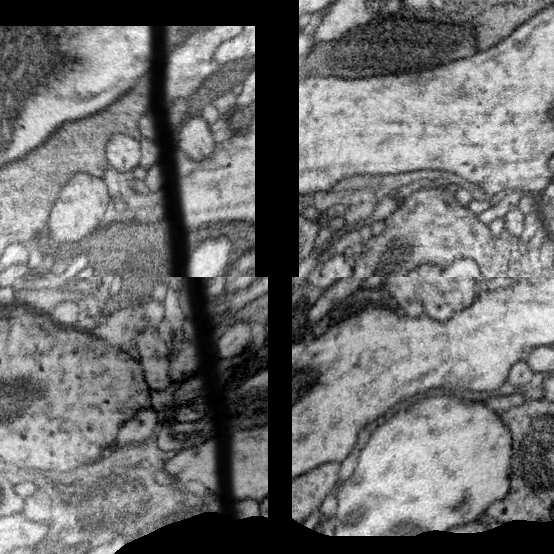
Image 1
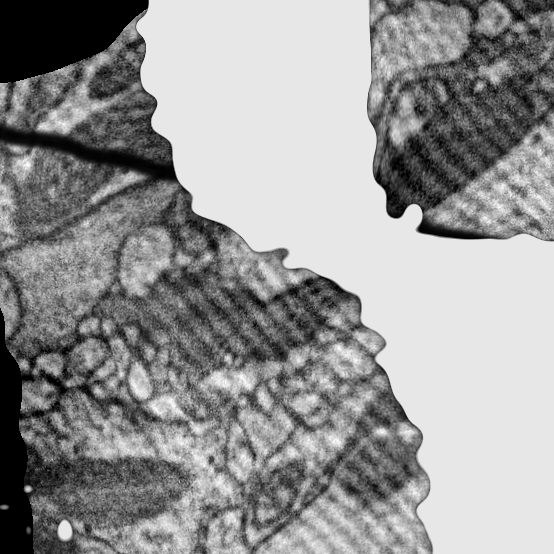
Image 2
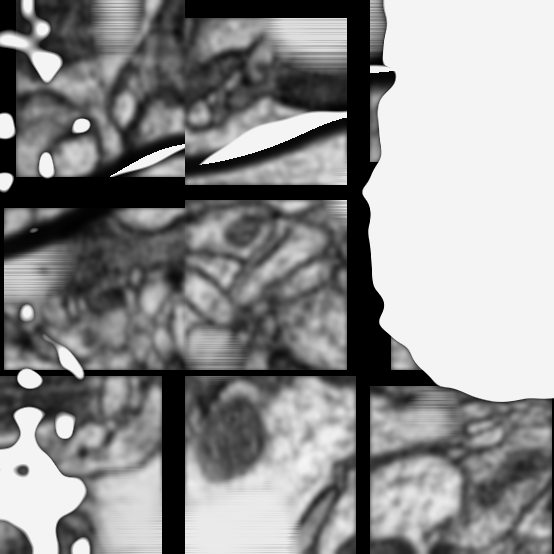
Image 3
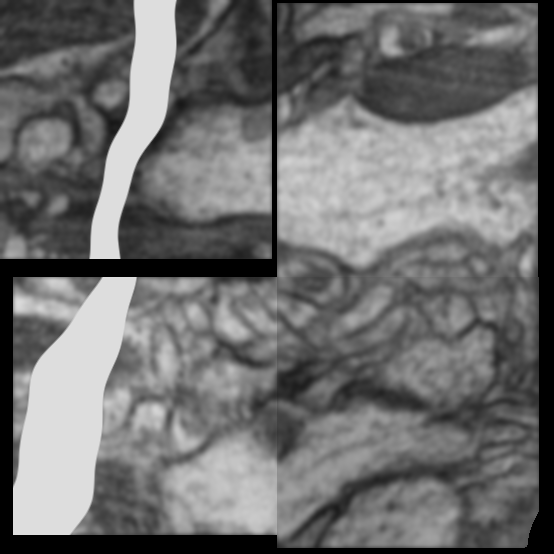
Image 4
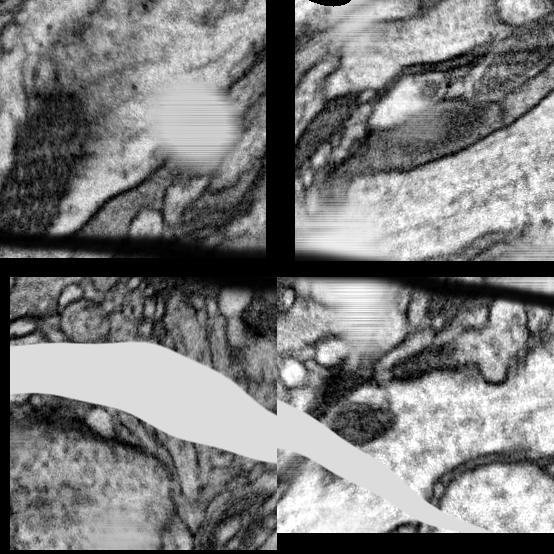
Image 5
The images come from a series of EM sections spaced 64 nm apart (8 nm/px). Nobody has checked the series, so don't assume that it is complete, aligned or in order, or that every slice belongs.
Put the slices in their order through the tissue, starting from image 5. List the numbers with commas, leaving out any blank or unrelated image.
5, 1, 2, 4, 3

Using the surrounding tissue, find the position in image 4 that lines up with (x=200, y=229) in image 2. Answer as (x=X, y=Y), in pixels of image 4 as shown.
(x=102, y=133)

